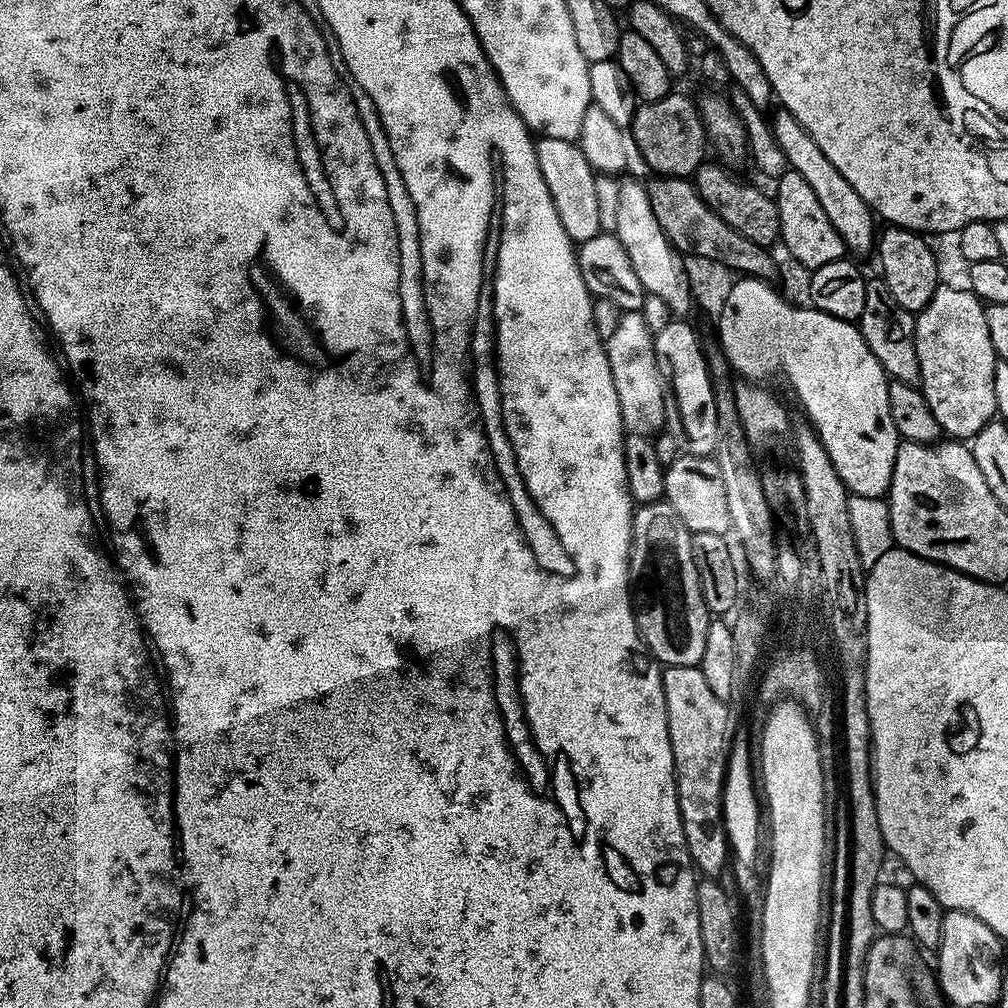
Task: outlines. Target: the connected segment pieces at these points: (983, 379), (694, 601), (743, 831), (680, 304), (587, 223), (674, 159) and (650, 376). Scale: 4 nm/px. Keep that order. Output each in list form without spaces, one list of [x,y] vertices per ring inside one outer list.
[[[937,287],[926,307],[915,313],[916,349],[920,363],[920,383],[925,401],[934,418],[940,423],[941,433],[960,442],[971,441],[997,415],[994,400],[994,370],[998,359],[994,346],[990,342],[990,326],[986,326],[985,303],[972,291],[952,290]]]
[[[667,502],[642,504],[632,514],[632,550],[628,554],[628,578],[632,607],[636,613],[636,628],[644,647],[661,665],[697,667],[706,646],[706,630],[710,613],[702,598],[698,582],[698,570],[694,566],[692,533],[678,518],[678,514]]]
[[[737,727],[732,734],[732,748],[728,756],[727,774],[724,779],[724,792],[723,792],[723,812],[724,812],[724,827],[728,834],[728,843],[734,859],[734,868],[736,864],[736,874],[734,873],[734,880],[738,884],[739,893],[746,900],[750,896],[757,896],[762,888],[760,884],[756,884],[754,876],[754,866],[756,864],[756,856],[758,854],[758,840],[760,838],[760,826],[758,824],[758,792],[754,790],[756,780],[752,777],[752,769],[750,767],[749,758],[749,734],[747,727]]]
[[[621,179],[619,183],[618,222],[614,235],[622,242],[626,258],[630,258],[630,266],[634,266],[634,274],[638,274],[638,282],[642,282],[645,293],[662,298],[673,317],[687,317],[687,312],[694,308],[694,297],[684,265],[685,257],[659,225],[651,209],[647,187],[636,180]]]
[[[546,136],[537,139],[535,146],[546,190],[550,190],[550,198],[554,202],[554,210],[558,210],[562,230],[566,230],[573,245],[585,244],[590,238],[601,235],[598,193],[594,190],[597,173],[592,171],[590,162],[586,162],[586,154],[582,154],[579,143]]]
[[[676,95],[641,103],[630,125],[630,140],[635,151],[637,148],[641,158],[653,168],[653,173],[661,177],[688,178],[705,163],[706,129],[694,100]]]
[[[641,311],[621,315],[617,329],[606,341],[606,351],[625,433],[655,437],[665,427],[662,378],[658,374],[658,358],[654,354],[654,332],[646,324]]]

